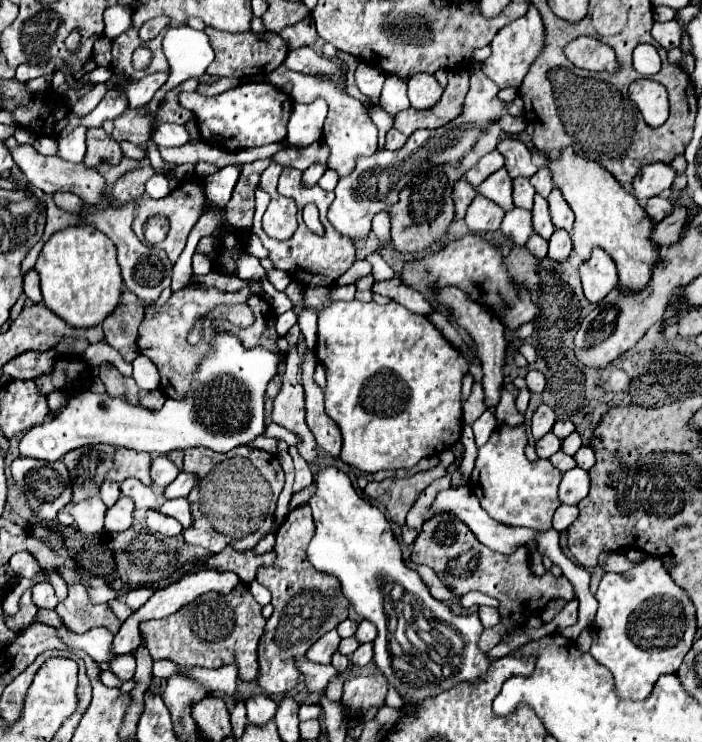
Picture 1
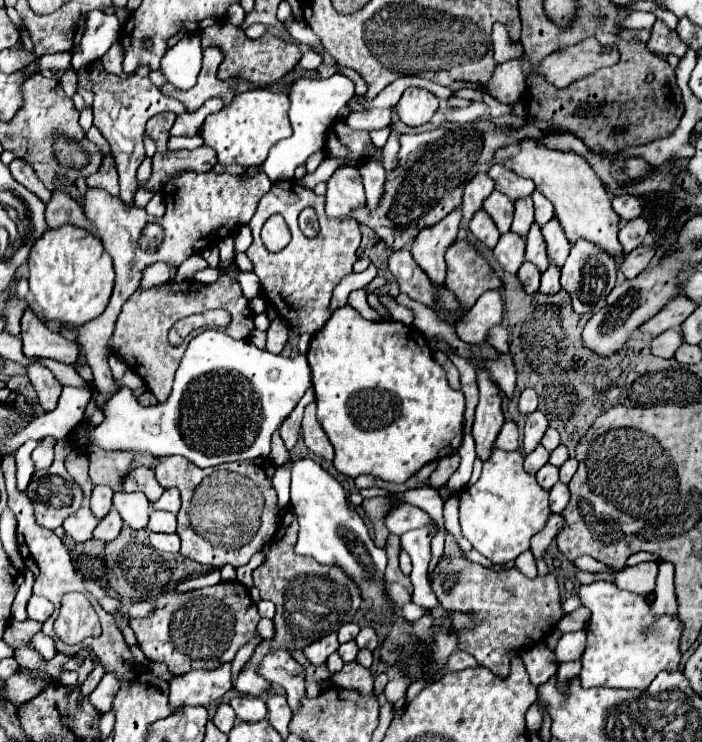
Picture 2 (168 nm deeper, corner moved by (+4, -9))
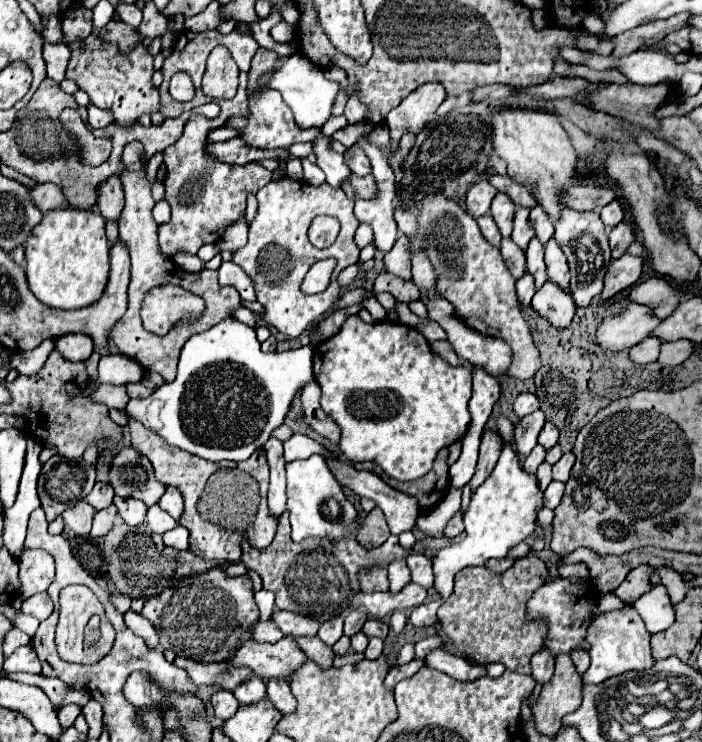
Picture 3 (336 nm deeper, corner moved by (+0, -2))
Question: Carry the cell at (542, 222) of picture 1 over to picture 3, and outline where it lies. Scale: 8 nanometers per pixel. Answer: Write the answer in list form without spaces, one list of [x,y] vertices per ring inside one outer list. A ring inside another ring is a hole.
[[[536,238],[530,240],[530,246],[526,250],[526,272],[534,276],[536,290],[540,290],[548,276],[544,270],[544,246],[540,246],[540,242],[536,242]]]

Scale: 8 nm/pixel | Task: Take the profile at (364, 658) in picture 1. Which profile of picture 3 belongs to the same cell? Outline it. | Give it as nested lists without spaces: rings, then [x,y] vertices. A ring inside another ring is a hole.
[[[370,638],[370,644],[368,644],[364,656],[366,656],[368,660],[376,660],[376,658],[382,654],[382,650],[384,650],[384,640],[380,640],[380,638]]]

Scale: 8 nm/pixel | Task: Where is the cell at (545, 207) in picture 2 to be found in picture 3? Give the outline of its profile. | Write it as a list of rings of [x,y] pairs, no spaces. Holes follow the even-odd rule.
[[[540,206],[530,210],[530,222],[536,230],[536,238],[546,246],[546,242],[552,238],[554,230],[552,230],[552,222],[548,220],[548,216],[544,214],[544,210],[540,210]]]

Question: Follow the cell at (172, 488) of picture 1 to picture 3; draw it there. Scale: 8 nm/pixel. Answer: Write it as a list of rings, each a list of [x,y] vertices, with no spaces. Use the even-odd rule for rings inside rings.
[[[166,488],[166,492],[164,492],[164,496],[160,498],[158,506],[160,506],[162,510],[166,510],[166,512],[168,512],[172,518],[176,518],[176,522],[178,522],[180,516],[182,516],[182,512],[184,512],[184,500],[182,500],[180,490],[176,490],[176,488]]]

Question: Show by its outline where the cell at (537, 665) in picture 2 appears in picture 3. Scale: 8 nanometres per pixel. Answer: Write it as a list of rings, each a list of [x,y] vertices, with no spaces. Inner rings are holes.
[[[538,654],[532,658],[532,678],[536,682],[546,682],[550,680],[554,674],[554,658],[548,658],[548,654]]]

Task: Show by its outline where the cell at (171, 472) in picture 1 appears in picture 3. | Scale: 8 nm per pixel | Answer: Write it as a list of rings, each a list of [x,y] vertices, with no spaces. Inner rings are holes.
[[[122,448],[110,466],[110,482],[116,496],[144,500],[146,506],[152,506],[164,494],[164,484],[154,476],[152,464],[134,448]]]

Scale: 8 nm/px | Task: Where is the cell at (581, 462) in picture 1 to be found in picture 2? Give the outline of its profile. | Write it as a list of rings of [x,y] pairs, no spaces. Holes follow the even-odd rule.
[[[570,457],[570,459],[560,467],[560,481],[562,481],[562,483],[570,483],[572,475],[576,473],[576,467],[578,467],[576,457]]]

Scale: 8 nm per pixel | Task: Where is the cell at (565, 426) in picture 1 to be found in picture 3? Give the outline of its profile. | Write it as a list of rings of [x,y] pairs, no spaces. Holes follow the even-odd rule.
[[[546,422],[544,428],[542,428],[542,432],[540,432],[540,436],[538,436],[538,444],[548,450],[548,448],[556,446],[556,442],[558,442],[558,430],[556,430],[556,426],[552,422]]]

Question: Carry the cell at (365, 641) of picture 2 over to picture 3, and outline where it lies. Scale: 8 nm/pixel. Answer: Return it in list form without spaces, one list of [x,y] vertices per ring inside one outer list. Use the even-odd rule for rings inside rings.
[[[368,618],[368,622],[364,624],[362,632],[364,632],[368,638],[378,636],[378,638],[386,640],[386,636],[388,636],[388,624],[384,624],[382,620],[376,620],[376,618]]]

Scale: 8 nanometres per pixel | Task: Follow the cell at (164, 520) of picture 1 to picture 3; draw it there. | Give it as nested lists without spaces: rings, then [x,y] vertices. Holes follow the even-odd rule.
[[[178,524],[174,530],[168,530],[164,534],[164,544],[176,550],[188,550],[188,530]]]

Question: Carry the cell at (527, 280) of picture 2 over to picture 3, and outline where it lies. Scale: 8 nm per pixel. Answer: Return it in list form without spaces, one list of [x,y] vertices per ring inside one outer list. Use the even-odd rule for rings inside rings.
[[[524,274],[524,278],[520,278],[520,280],[516,282],[516,294],[518,294],[520,304],[522,304],[522,306],[530,306],[530,300],[532,300],[534,292],[536,292],[536,288],[534,288],[532,278],[530,278],[528,274]]]

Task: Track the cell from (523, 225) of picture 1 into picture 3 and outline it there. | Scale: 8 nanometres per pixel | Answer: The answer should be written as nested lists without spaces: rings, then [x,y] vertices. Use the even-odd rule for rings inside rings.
[[[504,238],[504,240],[502,240],[500,254],[502,254],[504,264],[506,264],[506,268],[510,270],[510,274],[512,274],[516,280],[522,278],[524,272],[526,272],[526,266],[524,266],[524,252],[522,252],[510,238]]]

